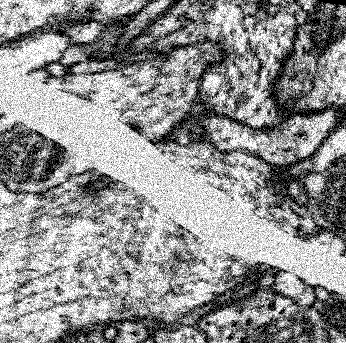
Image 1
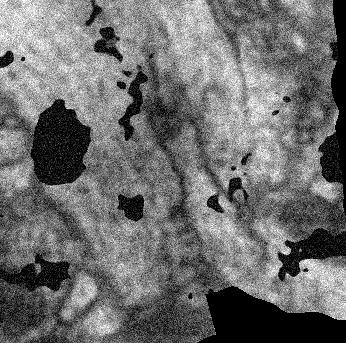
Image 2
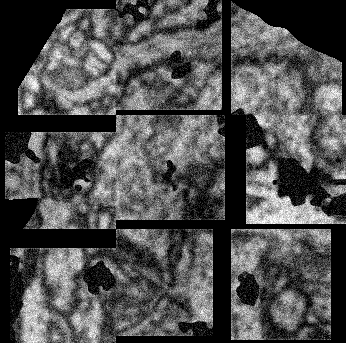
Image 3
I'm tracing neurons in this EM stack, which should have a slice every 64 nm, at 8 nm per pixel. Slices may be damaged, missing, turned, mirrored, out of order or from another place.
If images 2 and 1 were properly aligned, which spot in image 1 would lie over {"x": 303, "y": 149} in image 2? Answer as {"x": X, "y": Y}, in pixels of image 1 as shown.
{"x": 274, "y": 2}

